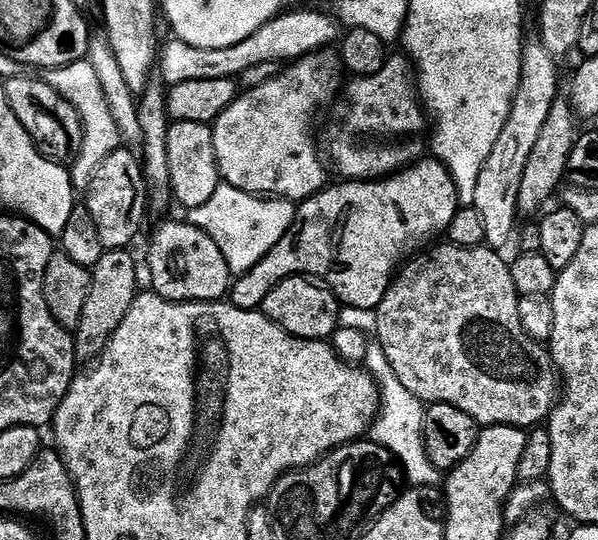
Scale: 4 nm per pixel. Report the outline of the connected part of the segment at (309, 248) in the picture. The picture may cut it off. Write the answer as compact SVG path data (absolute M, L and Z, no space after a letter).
M437 159L419 160L417 163L389 176L373 181L351 181L349 179L343 180L342 185L331 184L329 187L322 190L320 193L315 193L313 197L306 198L297 206L296 216L294 218L294 225L290 228L290 232L284 235L284 239L280 239L280 243L276 243L276 247L272 247L272 251L268 255L264 255L264 259L260 259L260 263L256 263L256 267L252 267L248 272L241 274L233 282L232 288L228 294L229 300L238 309L248 309L251 311L257 310L268 295L268 291L272 291L272 287L276 287L284 279L289 277L309 277L317 279L319 282L325 283L330 292L338 298L343 306L351 309L369 309L371 311L377 310L378 304L384 299L384 295L390 289L390 286L399 272L400 266L411 260L415 255L421 254L423 250L431 244L429 243L433 237L438 237L447 232L452 223L452 219L458 214L460 202L458 200L458 184L454 181L449 169L446 168L443 162Z

